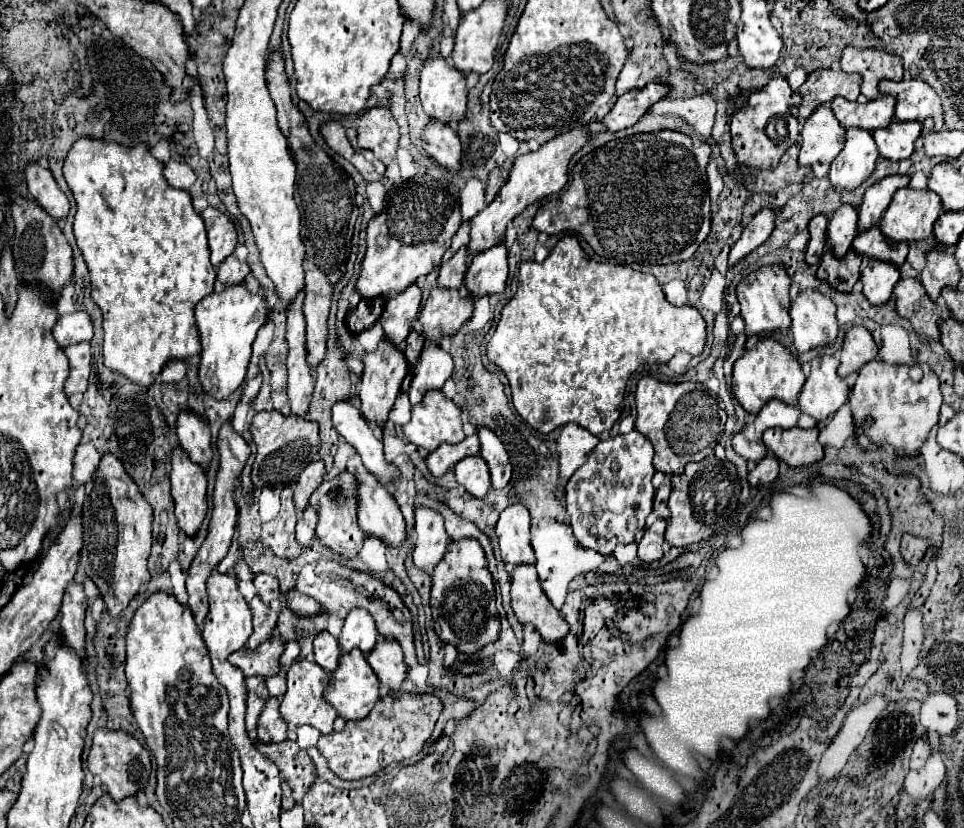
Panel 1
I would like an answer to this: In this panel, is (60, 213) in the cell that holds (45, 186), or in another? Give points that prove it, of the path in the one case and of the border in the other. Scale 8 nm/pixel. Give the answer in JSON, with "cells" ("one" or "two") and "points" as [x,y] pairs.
{"cells":"one","points":[[53,199]]}

